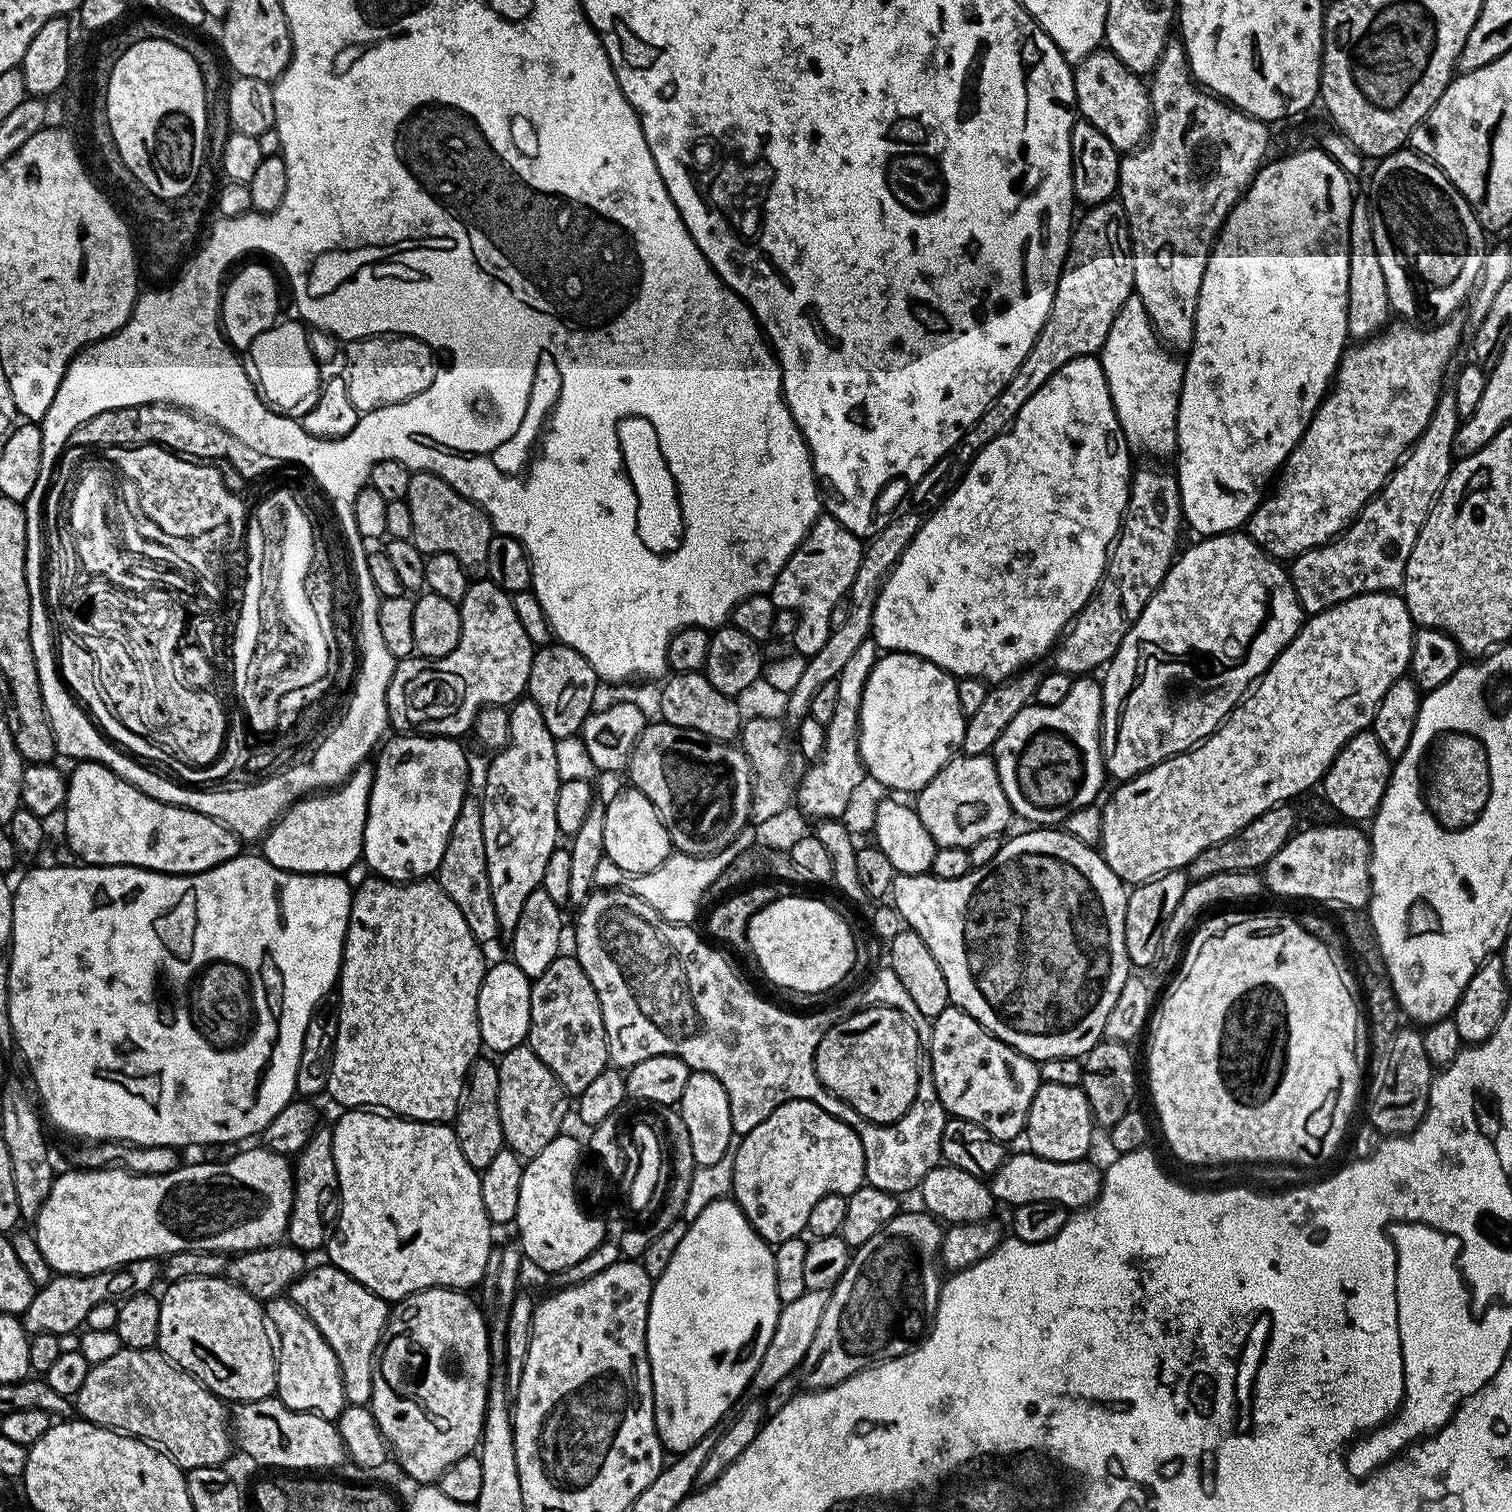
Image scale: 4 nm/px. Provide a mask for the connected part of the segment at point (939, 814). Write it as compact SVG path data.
M991 755L953 756L948 765L926 787L920 789L914 807L918 818L922 818L922 826L930 830L941 848L969 849L974 842L982 842L982 838L1000 836L1003 828L1014 820L1013 810L1002 790L996 762Z

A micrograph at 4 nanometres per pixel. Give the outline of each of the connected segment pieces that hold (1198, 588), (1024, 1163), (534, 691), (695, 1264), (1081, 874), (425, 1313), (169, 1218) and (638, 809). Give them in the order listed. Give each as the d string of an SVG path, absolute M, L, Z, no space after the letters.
M1237 530L1223 532L1221 536L1200 538L1197 541L1197 544L1190 545L1188 549L1185 547L1172 561L1172 569L1160 584L1160 589L1153 594L1150 602L1146 602L1138 622L1134 622L1126 638L1122 638L1118 650L1108 661L1103 673L1104 712L1100 716L1100 751L1104 753L1105 773L1111 779L1113 776L1116 782L1133 780L1139 772L1145 772L1146 769L1160 764L1163 760L1169 760L1172 756L1179 756L1181 752L1187 752L1189 748L1207 740L1228 719L1228 715L1240 703L1245 693L1268 671L1268 667L1278 658L1280 651L1292 641L1301 626L1302 609L1292 585L1289 569L1285 565L1283 568L1279 559L1269 556L1264 549L1257 546L1251 536Z
M1027 1150L1016 1152L1013 1156L1011 1153L990 1178L992 1199L999 1203L1001 1200L1007 1206L1026 1202L1058 1202L1069 1210L1083 1210L1099 1198L1104 1187L1101 1169L1096 1169L1090 1161L1085 1158L1074 1162L1054 1162Z
M549 642L533 651L526 692L538 710L542 710L546 730L550 730L557 741L575 736L583 729L584 721L594 708L592 699L596 696L596 684L598 685L596 672L590 662L578 654L578 650L559 642Z
M723 1198L710 1202L696 1220L689 1223L686 1238L682 1238L678 1250L674 1250L666 1274L652 1286L648 1361L652 1367L654 1422L665 1453L679 1454L693 1448L733 1411L732 1403L744 1391L749 1391L754 1370L758 1370L758 1362L762 1362L762 1354L766 1354L766 1346L770 1346L770 1338L774 1338L781 1307L778 1290L774 1287L773 1245L766 1243L754 1226L750 1226L735 1200Z
M1040 826L1040 827L1037 827L1037 828L1036 828L1036 829L1035 829L1035 830L1028 830L1028 831L1032 831L1032 832L1020 832L1020 833L1018 833L1018 834L1017 834L1017 836L1012 836L1012 837L1010 837L1010 838L1009 838L1009 840L1007 840L1007 839L1005 839L1005 840L1004 840L1004 841L1003 841L1003 843L1001 843L1001 845L1000 845L1000 849L999 849L999 850L998 850L998 854L994 854L994 858L990 858L990 862L986 862L986 866L982 866L982 867L981 867L981 868L973 868L973 869L972 869L972 871L970 871L970 872L967 872L967 874L966 874L966 875L964 875L964 876L963 876L963 877L962 877L962 878L950 878L950 879L949 879L949 880L947 880L947 879L946 879L946 878L938 878L938 877L937 877L937 876L933 876L933 875L931 875L931 874L925 874L925 875L922 875L922 876L901 876L901 875L899 875L899 874L897 874L897 876L896 876L896 877L895 877L895 878L894 878L894 882L893 882L893 883L892 883L892 891L891 891L891 893L890 893L890 904L891 904L891 905L892 905L892 907L894 907L894 908L896 908L896 910L897 910L897 914L898 914L898 915L899 915L899 916L900 916L900 918L901 918L901 920L903 920L903 923L904 923L904 924L905 924L905 925L907 925L907 927L908 927L908 928L909 928L909 929L911 929L911 931L914 931L914 932L917 932L917 934L919 934L919 936L920 936L920 937L921 937L921 938L922 938L922 942L926 942L926 946L930 946L930 954L934 954L934 959L936 959L936 961L938 961L938 966L942 966L942 974L946 974L946 986L947 986L947 987L948 987L948 989L949 989L949 990L950 990L950 1001L951 1001L951 1003L952 1003L952 1004L953 1004L953 1005L955 1005L955 1007L957 1007L957 1008L961 1008L961 1009L962 1009L962 1011L964 1011L964 1012L965 1012L965 1013L966 1013L966 1014L970 1014L970 1018L974 1018L974 1019L975 1019L975 1020L976 1020L976 1021L978 1021L978 1022L979 1022L979 1023L980 1023L980 1025L981 1025L981 1026L983 1026L983 1028L985 1028L985 1029L986 1029L986 1031L988 1031L988 1032L992 1032L992 1033L994 1033L994 1035L995 1035L995 1036L997 1036L997 1038L999 1038L999 1039L1000 1039L1000 1040L1001 1040L1001 1041L1002 1041L1002 1042L1006 1042L1006 1043L1007 1043L1007 1044L1008 1044L1008 1045L1010 1045L1010 1047L1012 1047L1012 1048L1013 1048L1013 1049L1014 1049L1014 1050L1018 1050L1018 1051L1019 1051L1019 1052L1021 1052L1021 1054L1022 1054L1022 1055L1023 1055L1023 1056L1029 1056L1029 1057L1030 1057L1030 1058L1031 1058L1031 1060L1035 1060L1035 1061L1037 1061L1037 1062L1039 1062L1039 1061L1041 1061L1041 1060L1049 1060L1049 1059L1050 1059L1050 1058L1066 1058L1066 1057L1067 1057L1067 1056L1075 1056L1075 1057L1077 1057L1077 1058L1082 1058L1082 1057L1083 1057L1083 1056L1084 1056L1084 1055L1086 1055L1086 1053L1088 1053L1088 1052L1089 1052L1089 1050L1091 1050L1091 1048L1092 1048L1092 1047L1093 1047L1093 1046L1095 1046L1095 1044L1098 1044L1098 1043L1100 1043L1100 1041L1101 1041L1101 1039L1102 1039L1102 1037L1103 1037L1103 1036L1104 1036L1104 1027L1105 1027L1105 1026L1106 1026L1106 1018L1110 1018L1110 1010L1114 1010L1114 1002L1118 1002L1118 994L1119 994L1119 993L1120 993L1120 991L1122 991L1122 985L1123 985L1123 984L1124 984L1124 983L1126 983L1126 978L1127 978L1127 977L1128 977L1128 975L1129 975L1129 974L1130 974L1130 965L1129 965L1129 963L1128 963L1128 955L1127 955L1127 954L1126 954L1126 902L1127 902L1127 901L1128 901L1128 893L1129 893L1129 889L1128 889L1128 888L1127 888L1127 887L1126 887L1126 885L1125 885L1125 883L1124 883L1124 881L1123 881L1123 880L1120 880L1120 879L1119 879L1119 878L1118 878L1118 874L1114 874L1114 870L1110 870L1110 866L1109 866L1109 865L1108 865L1108 863L1107 863L1107 862L1106 862L1106 861L1104 861L1104 857L1103 857L1103 856L1101 856L1101 855L1100 855L1100 853L1099 853L1099 851L1097 851L1097 849L1096 849L1096 848L1095 848L1095 847L1093 847L1093 845L1090 845L1090 844L1083 844L1083 843L1082 843L1082 842L1078 842L1078 838L1074 838L1074 837L1073 837L1073 836L1072 836L1072 835L1071 835L1071 834L1069 834L1069 832L1066 832L1066 831L1063 831L1063 830L1057 830L1057 829L1056 829L1056 828L1055 828L1055 827L1052 827L1052 826Z
M423 1288L412 1296L405 1296L403 1300L395 1301L394 1307L389 1311L388 1323L384 1326L384 1333L380 1339L380 1351L376 1353L376 1369L374 1370L374 1390L372 1391L371 1410L378 1422L378 1430L382 1430L385 1442L388 1443L394 1460L400 1463L400 1468L415 1483L428 1486L439 1481L442 1473L458 1458L473 1455L480 1443L480 1433L484 1430L484 1412L488 1409L488 1378L492 1375L494 1367L492 1357L488 1351L489 1325L484 1325L484 1316L480 1308L468 1297L469 1293L455 1288Z
M257 1146L257 1148L248 1148L245 1152L244 1149L237 1151L236 1156L230 1158L230 1162L222 1162L221 1164L199 1163L185 1163L165 1176L137 1176L136 1173L128 1171L123 1166L86 1168L75 1170L76 1172L61 1171L57 1175L54 1186L50 1186L50 1194L34 1221L34 1235L38 1242L38 1250L42 1250L42 1258L46 1258L46 1262L52 1267L53 1273L62 1276L89 1276L95 1272L106 1272L113 1268L119 1268L135 1260L166 1258L172 1252L181 1252L182 1250L219 1252L221 1254L249 1252L255 1248L265 1248L277 1243L287 1233L288 1219L292 1213L292 1199L296 1189L294 1164L289 1157L272 1152L269 1148Z
M631 786L625 787L625 792L620 792L612 801L607 801L604 813L606 814L606 842L604 843L604 855L614 862L622 870L626 870L633 876L654 870L662 866L662 862L673 851L672 839L664 823L658 818L658 810L654 810L654 802L646 798L638 789Z

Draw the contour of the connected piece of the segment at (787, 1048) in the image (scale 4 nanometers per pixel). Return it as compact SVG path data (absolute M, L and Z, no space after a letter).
M623 890L593 891L588 899L579 905L577 912L580 913L576 916L576 949L574 949L574 955L576 959L580 961L582 970L586 970L586 978L590 978L590 982L598 994L598 1002L602 1010L602 1022L606 1026L608 1059L615 1067L621 1070L627 1070L646 1058L654 1058L655 1056L677 1056L678 1058L682 1058L682 1062L686 1062L686 1066L692 1072L714 1074L714 1078L718 1078L718 1082L722 1082L722 1086L730 1098L730 1122L732 1123L732 1131L741 1137L750 1134L750 1130L754 1130L754 1126L761 1124L775 1108L782 1106L788 1100L809 1100L810 1102L814 1102L818 1106L822 1106L822 1110L826 1110L831 1116L838 1118L846 1126L850 1126L854 1130L854 1134L858 1134L858 1138L862 1142L862 1150L864 1151L864 1179L867 1183L874 1185L878 1190L903 1194L903 1192L910 1191L911 1188L912 1191L919 1189L920 1184L926 1178L926 1174L930 1174L930 1170L934 1170L936 1165L941 1163L940 1147L942 1146L942 1130L946 1126L949 1117L945 1113L942 1102L938 1098L938 1090L932 1081L932 1056L927 1050L921 1051L920 1053L920 1085L918 1086L917 1097L914 1098L913 1104L906 1110L904 1116L892 1124L875 1124L874 1121L868 1121L862 1114L856 1113L845 1101L839 1100L834 1094L828 1092L822 1082L819 1081L818 1074L815 1072L815 1051L818 1050L818 1044L822 1040L823 1035L826 1034L830 1021L838 1021L857 1011L858 1004L856 1004L854 997L848 996L837 1008L830 1009L828 1012L830 1019L828 1019L827 1014L824 1012L816 1012L813 1016L799 1016L796 1012L787 1012L786 1009L779 1008L778 1005L771 1004L768 1000L763 1000L758 993L752 992L751 986L748 985L742 977L736 976L735 970L732 969L731 962L720 953L723 951L721 951L719 947L709 943L703 935L700 937L699 934L695 932L697 930L695 927L686 924L672 924L668 920L663 920L658 914L658 910L654 910L649 904L642 902L642 898L638 898L634 894Z

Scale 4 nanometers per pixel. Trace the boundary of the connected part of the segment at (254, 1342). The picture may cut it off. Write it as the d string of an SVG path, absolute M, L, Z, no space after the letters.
M224 1276L173 1280L167 1287L164 1296L159 1297L160 1313L156 1339L159 1351L224 1402L269 1399L276 1391L278 1352L274 1347L270 1325L264 1319L264 1304L246 1294L246 1290L242 1290L238 1285L231 1284Z

